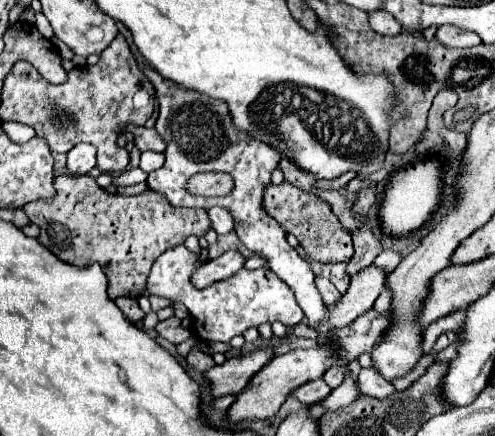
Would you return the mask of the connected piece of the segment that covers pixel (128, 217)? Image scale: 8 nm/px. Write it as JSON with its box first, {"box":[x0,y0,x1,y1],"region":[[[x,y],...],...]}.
{"box":[23,174,211,298],"region":[[[59,174],[53,178],[57,194],[47,200],[33,200],[23,206],[33,224],[41,228],[39,242],[55,256],[75,266],[99,262],[109,280],[109,298],[137,298],[145,292],[147,276],[153,262],[187,236],[205,236],[211,220],[203,208],[175,208],[155,190],[139,196],[115,196],[101,190],[93,176]]]}

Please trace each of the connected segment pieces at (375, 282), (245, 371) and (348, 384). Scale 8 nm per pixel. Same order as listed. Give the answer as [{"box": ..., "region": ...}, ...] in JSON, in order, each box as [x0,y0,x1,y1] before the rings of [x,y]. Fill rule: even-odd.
[{"box":[317,266,385,332],"region":[[[369,266],[351,278],[351,286],[333,306],[327,306],[329,318],[319,324],[317,332],[329,332],[333,328],[343,328],[359,318],[363,312],[371,310],[377,296],[385,284],[385,272],[377,266]]]},{"box":[207,336,279,398],"region":[[[273,336],[271,340],[257,346],[257,350],[237,356],[231,360],[225,360],[221,366],[213,366],[207,372],[207,380],[211,382],[211,394],[215,398],[221,398],[225,394],[239,394],[247,382],[273,358],[273,342],[279,340]]]},{"box":[321,370,361,410],"region":[[[347,370],[345,382],[343,382],[339,388],[335,388],[335,390],[329,394],[329,398],[325,398],[321,404],[323,404],[327,410],[339,410],[339,408],[351,404],[359,394],[361,394],[361,392],[359,392],[357,384],[355,384],[355,380],[349,378],[349,370]]]}]

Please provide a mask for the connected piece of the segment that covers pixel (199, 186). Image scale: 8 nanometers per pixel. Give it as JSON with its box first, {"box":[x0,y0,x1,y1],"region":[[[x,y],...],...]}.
{"box":[185,172,233,196],"region":[[[199,172],[187,180],[185,188],[197,196],[227,196],[233,180],[225,172]]]}

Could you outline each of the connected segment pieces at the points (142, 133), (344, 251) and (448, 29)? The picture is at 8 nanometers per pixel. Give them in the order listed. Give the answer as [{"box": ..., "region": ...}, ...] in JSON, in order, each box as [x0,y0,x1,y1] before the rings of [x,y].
[{"box":[127,126,165,152],"region":[[[127,126],[127,130],[131,130],[135,134],[135,146],[143,152],[143,150],[153,150],[153,152],[163,152],[165,150],[165,142],[163,138],[151,128],[143,128],[143,126]]]},{"box":[265,182,353,262],"region":[[[283,182],[279,186],[271,184],[265,190],[265,210],[269,216],[273,216],[289,234],[293,234],[299,240],[299,246],[307,252],[311,260],[317,262],[349,262],[353,256],[353,242],[351,234],[345,232],[337,220],[337,216],[331,212],[331,206],[323,202],[317,194],[299,190],[291,186],[289,182]]]},{"box":[437,24,479,48],"region":[[[445,24],[445,26],[439,26],[437,34],[441,44],[447,44],[451,48],[469,48],[469,46],[477,46],[479,44],[479,36],[471,30],[463,30],[463,28],[457,28],[453,24]]]}]

